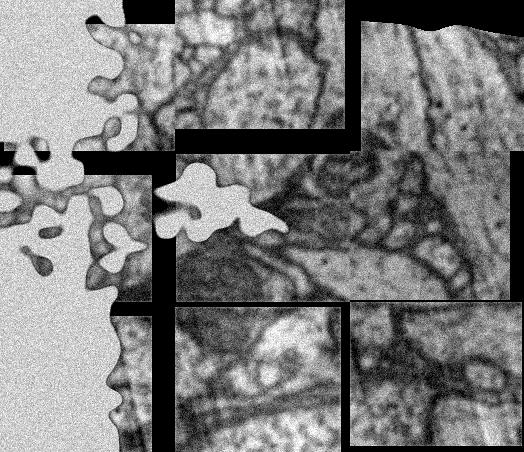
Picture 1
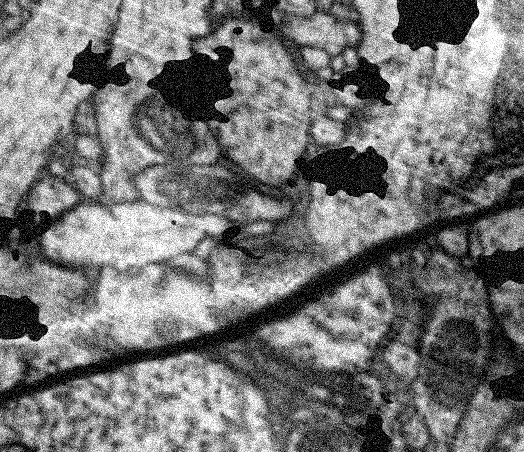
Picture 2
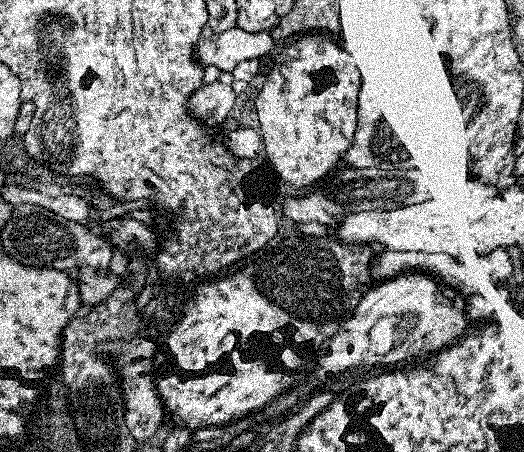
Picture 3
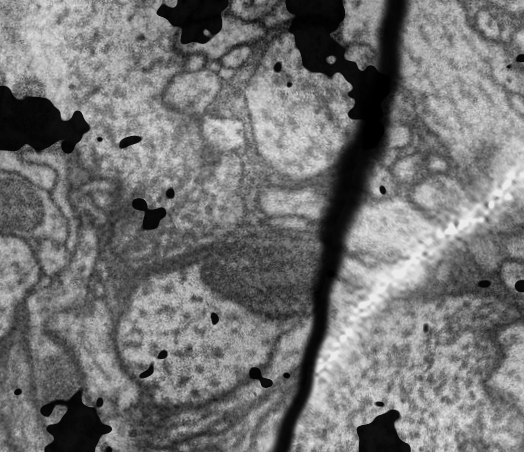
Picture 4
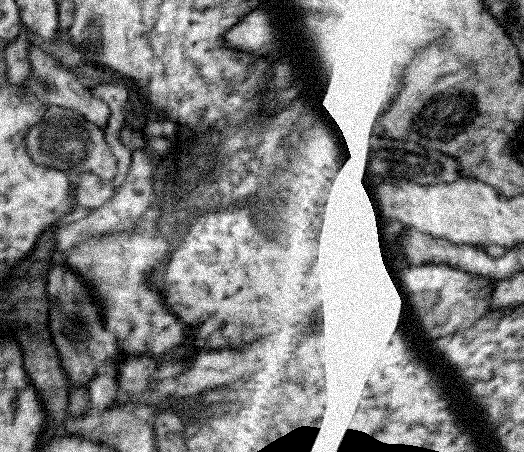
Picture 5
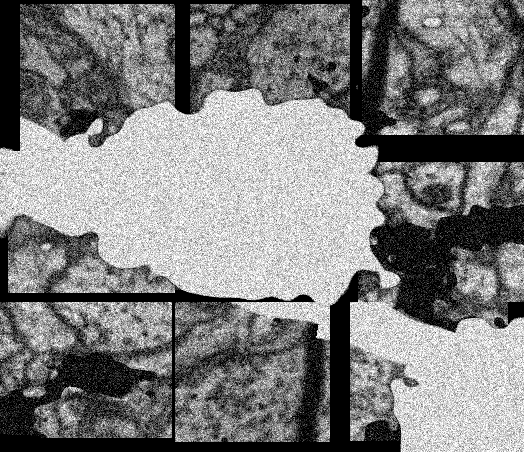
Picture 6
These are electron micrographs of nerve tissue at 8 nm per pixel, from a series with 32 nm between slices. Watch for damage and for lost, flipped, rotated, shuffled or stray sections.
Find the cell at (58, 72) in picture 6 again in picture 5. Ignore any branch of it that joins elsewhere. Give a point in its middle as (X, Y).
(55, 87)

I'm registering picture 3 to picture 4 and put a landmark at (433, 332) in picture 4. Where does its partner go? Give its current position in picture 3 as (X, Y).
(496, 356)

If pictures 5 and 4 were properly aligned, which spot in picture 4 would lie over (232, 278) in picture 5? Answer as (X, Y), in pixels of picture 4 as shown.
(180, 337)

